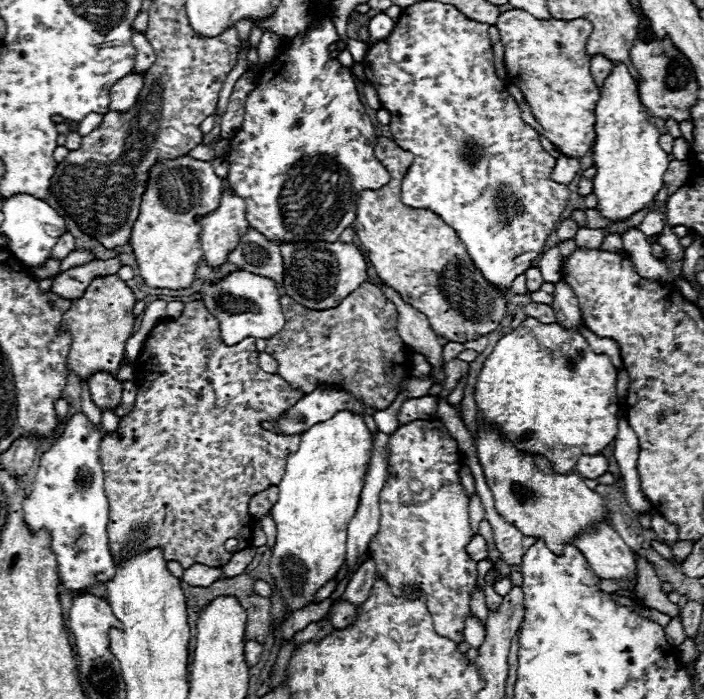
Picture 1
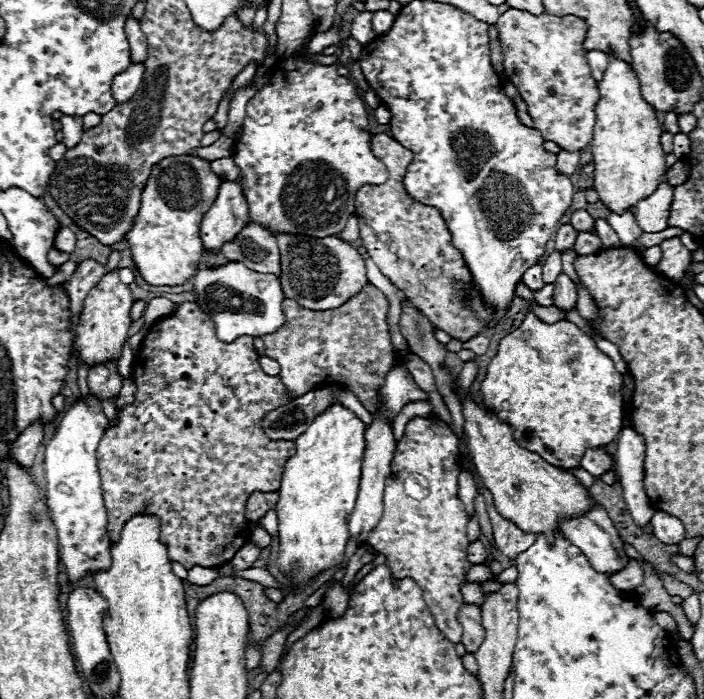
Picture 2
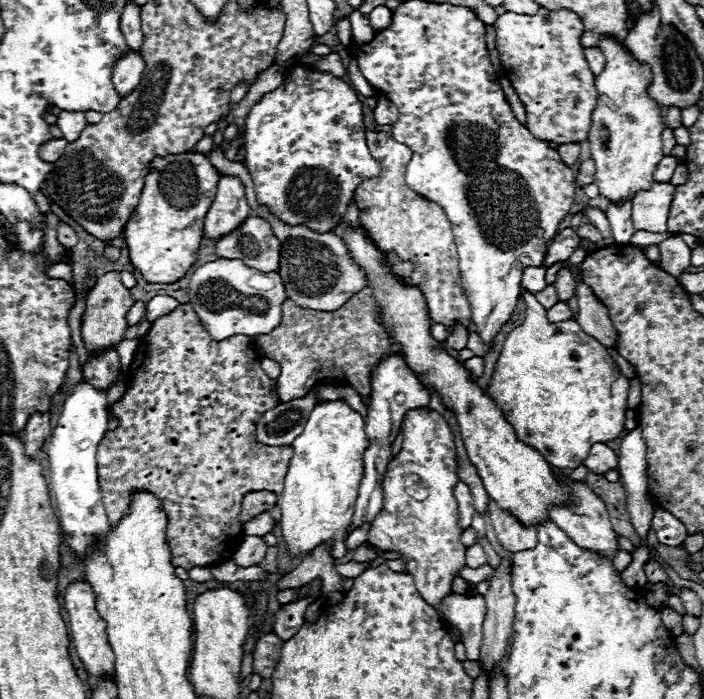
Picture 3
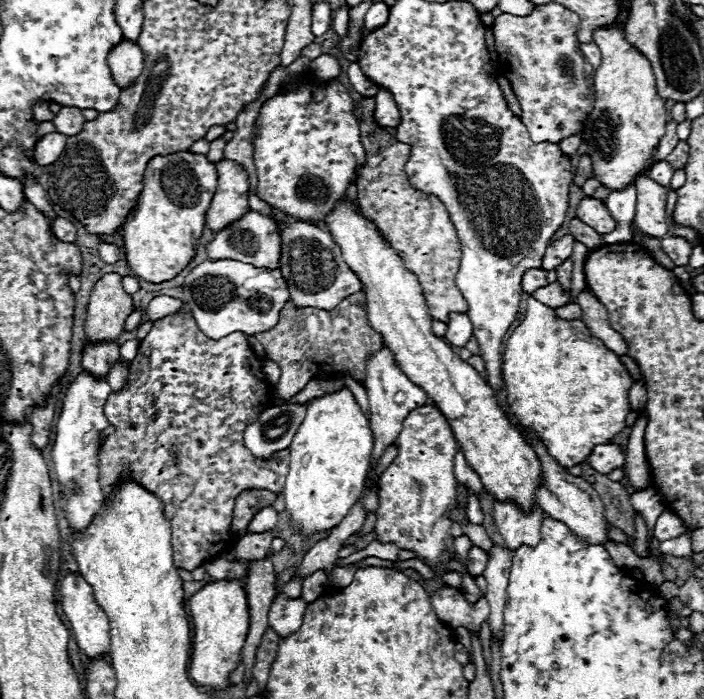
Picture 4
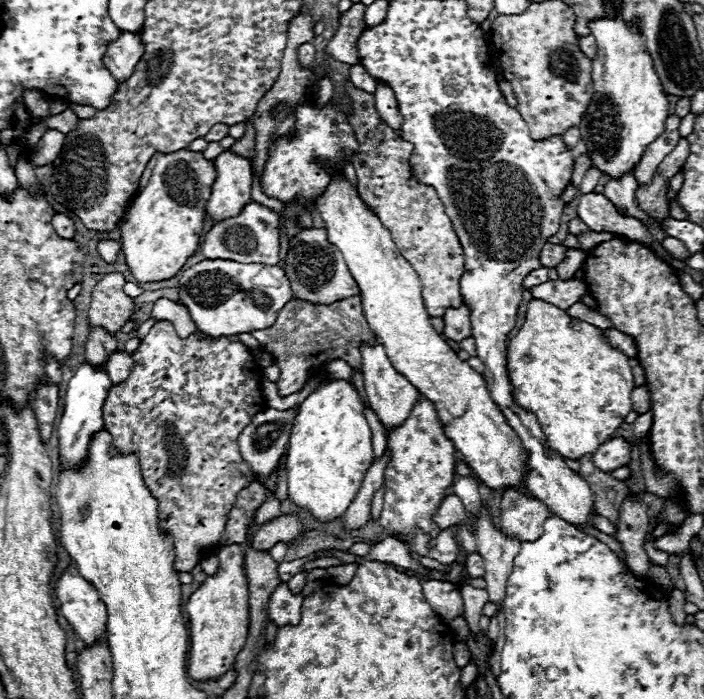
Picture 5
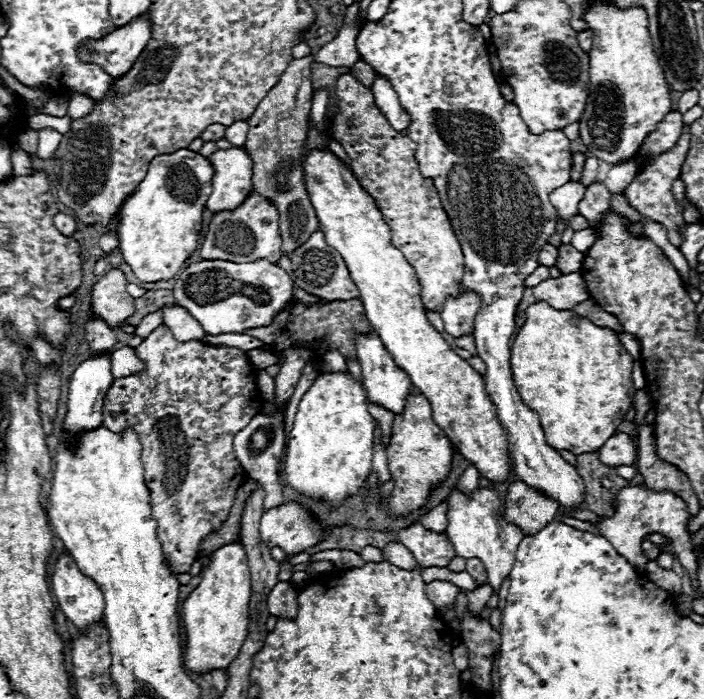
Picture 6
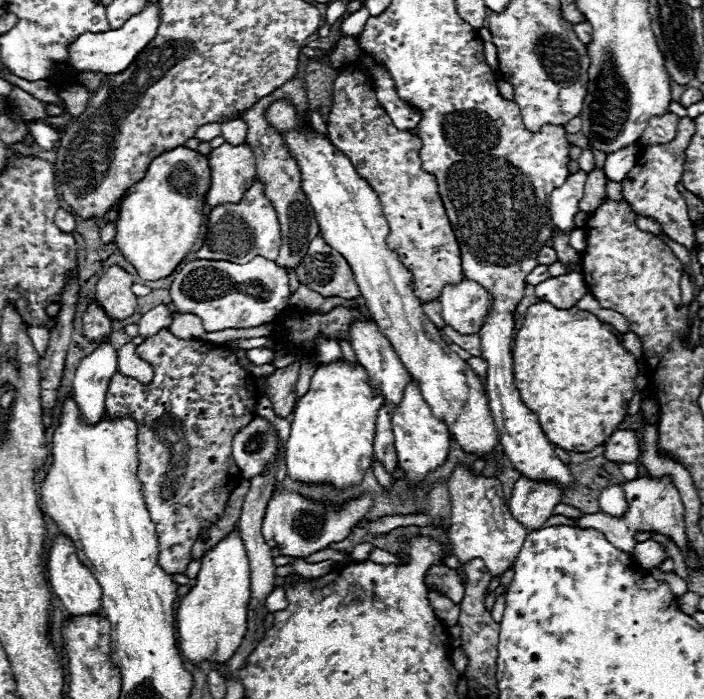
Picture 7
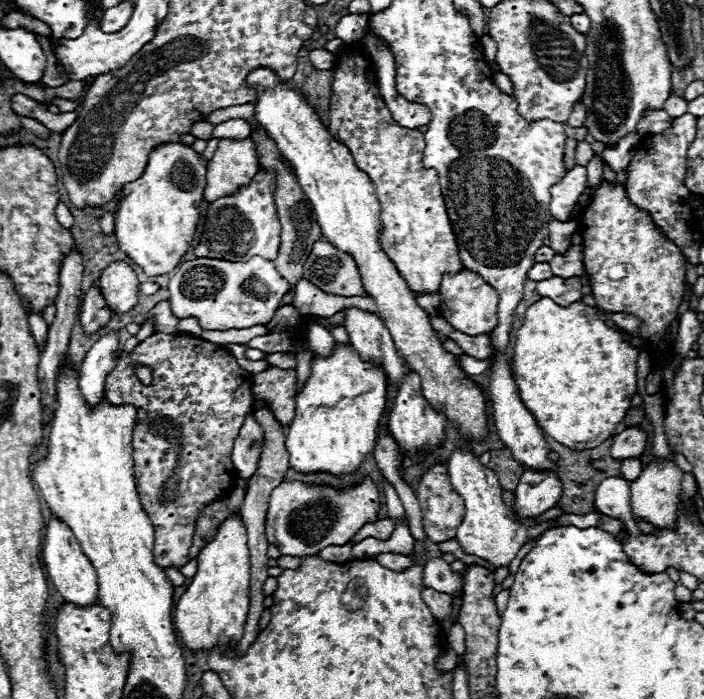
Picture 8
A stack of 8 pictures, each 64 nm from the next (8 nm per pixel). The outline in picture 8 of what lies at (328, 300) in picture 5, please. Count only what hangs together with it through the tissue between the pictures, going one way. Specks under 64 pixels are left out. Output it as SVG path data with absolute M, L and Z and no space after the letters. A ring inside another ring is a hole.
M316 242L304 264L304 276L314 286L338 296L364 296L362 274L354 258L330 242Z

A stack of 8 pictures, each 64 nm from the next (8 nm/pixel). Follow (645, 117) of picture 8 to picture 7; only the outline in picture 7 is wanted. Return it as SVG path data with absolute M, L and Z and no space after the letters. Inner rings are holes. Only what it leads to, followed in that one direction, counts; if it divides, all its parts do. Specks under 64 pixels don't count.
M664 114L664 116L652 116L652 120L648 120L648 128L644 128L640 144L650 146L650 144L664 144L674 140L676 136L676 124L678 124L678 116L676 114Z

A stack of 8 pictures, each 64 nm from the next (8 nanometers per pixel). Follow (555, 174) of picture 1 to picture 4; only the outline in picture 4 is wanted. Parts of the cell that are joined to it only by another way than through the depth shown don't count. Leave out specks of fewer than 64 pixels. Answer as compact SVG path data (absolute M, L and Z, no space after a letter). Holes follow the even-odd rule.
M572 134L572 136L568 136L568 138L564 138L564 140L560 142L560 148L562 148L564 154L568 154L568 156L572 158L572 156L576 154L576 150L578 150L580 144L582 144L580 134Z

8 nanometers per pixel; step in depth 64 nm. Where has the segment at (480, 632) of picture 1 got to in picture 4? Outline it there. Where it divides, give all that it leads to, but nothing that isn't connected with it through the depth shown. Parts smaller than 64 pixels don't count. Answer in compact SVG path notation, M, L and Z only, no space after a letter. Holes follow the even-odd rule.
M452 586L438 588L435 592L428 593L430 604L436 608L434 612L438 618L450 626L464 626L468 630L480 630L482 622L490 616L490 606L484 598L476 606L468 604L466 598Z

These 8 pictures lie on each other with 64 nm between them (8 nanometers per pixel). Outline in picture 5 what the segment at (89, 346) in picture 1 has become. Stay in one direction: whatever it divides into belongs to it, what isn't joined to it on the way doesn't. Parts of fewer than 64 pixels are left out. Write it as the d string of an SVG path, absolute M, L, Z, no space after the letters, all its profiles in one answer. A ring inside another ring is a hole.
M110 272L110 274L106 274L94 286L94 290L92 290L92 302L90 302L90 310L88 310L88 322L90 322L90 326L102 326L102 328L106 328L108 332L114 334L114 332L118 332L130 320L130 316L134 312L134 302L132 302L130 296L124 294L124 290L122 290L124 284L126 284L126 280L124 280L124 276L120 272Z

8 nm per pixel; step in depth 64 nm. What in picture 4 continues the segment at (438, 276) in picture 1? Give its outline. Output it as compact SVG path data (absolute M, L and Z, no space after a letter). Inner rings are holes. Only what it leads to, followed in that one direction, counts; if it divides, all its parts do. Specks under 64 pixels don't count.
M362 96L360 110L360 142L366 150L366 164L358 168L358 204L362 214L372 218L394 250L404 258L406 268L412 270L422 286L428 312L434 320L448 322L450 312L468 312L468 304L456 288L456 274L460 268L462 246L456 236L444 204L432 196L416 190L406 176L404 164L410 158L410 144L396 140L374 120L374 98Z

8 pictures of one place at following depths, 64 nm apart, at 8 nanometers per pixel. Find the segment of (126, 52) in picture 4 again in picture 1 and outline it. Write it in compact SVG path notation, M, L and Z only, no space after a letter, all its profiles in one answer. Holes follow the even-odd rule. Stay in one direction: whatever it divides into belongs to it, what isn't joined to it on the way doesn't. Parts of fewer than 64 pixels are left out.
M130 72L128 76L124 76L124 80L118 80L112 86L112 92L110 92L110 110L126 112L128 108L134 106L140 90L142 90L142 74Z

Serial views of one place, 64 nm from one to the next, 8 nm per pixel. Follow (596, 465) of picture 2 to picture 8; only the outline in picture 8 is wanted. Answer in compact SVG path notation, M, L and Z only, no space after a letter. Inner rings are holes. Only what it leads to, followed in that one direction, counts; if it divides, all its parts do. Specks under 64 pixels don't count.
M626 428L624 432L614 436L614 444L610 452L618 460L640 458L646 450L646 440L648 440L648 434L642 428Z

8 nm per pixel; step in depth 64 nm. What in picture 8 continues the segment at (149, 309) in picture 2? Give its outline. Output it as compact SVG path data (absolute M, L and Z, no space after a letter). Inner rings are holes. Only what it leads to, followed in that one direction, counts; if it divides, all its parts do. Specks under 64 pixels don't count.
M182 318L180 320L180 324L178 324L178 332L182 334L194 334L194 336L200 336L200 332L202 332L202 328L200 328L200 324L198 324L198 320L196 318Z

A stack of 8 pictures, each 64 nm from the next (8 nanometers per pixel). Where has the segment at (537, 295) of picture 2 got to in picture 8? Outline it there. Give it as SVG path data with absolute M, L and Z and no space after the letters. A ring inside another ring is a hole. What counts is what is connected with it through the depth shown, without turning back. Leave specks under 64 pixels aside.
M552 276L548 280L538 282L536 284L536 290L538 290L540 296L550 298L550 300L554 300L560 306L570 306L572 302L576 302L576 300L582 298L580 278L578 276L574 276L574 278L558 278L558 276Z

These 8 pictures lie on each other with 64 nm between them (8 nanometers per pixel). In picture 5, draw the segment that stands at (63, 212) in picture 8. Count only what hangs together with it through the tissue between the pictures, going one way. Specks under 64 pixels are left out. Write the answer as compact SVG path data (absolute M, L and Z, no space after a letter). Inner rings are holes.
M56 214L52 218L52 226L54 226L56 234L62 236L62 238L72 238L74 232L76 232L74 230L74 220L70 216L66 216L66 214Z

